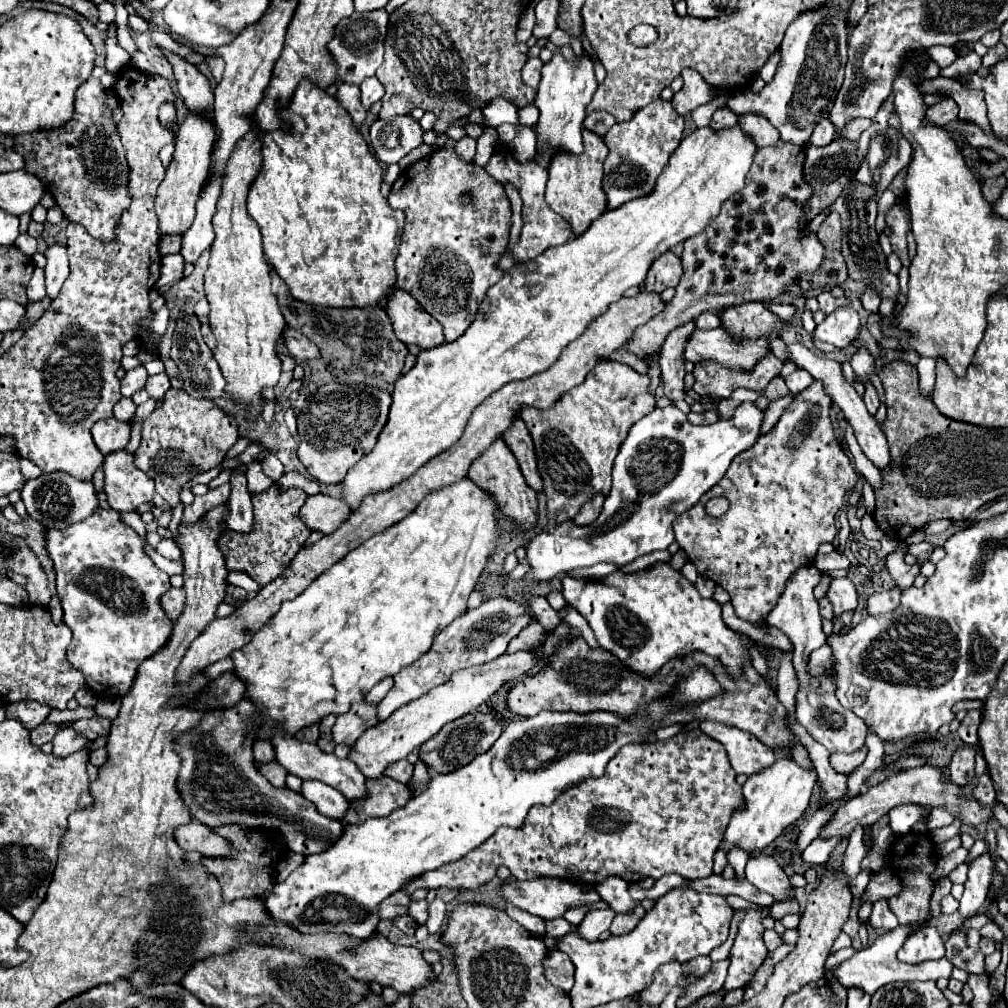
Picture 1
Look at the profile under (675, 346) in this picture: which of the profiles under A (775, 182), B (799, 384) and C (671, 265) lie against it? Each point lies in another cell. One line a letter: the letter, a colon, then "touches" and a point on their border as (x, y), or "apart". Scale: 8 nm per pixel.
A: touches (670, 332)
B: apart
C: apart

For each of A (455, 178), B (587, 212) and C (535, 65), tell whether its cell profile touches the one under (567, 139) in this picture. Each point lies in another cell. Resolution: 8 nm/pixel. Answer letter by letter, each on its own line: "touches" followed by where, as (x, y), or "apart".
A: apart
B: touches (573, 154)
C: touches (539, 77)

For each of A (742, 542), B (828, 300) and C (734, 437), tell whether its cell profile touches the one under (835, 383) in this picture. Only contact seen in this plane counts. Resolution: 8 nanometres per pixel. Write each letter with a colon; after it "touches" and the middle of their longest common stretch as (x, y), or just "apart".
A: touches (824, 390)
B: apart
C: apart

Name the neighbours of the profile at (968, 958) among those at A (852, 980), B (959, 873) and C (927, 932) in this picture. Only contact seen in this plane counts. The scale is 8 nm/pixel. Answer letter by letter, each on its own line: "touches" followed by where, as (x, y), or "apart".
A: touches (949, 961)
B: apart
C: touches (944, 947)

